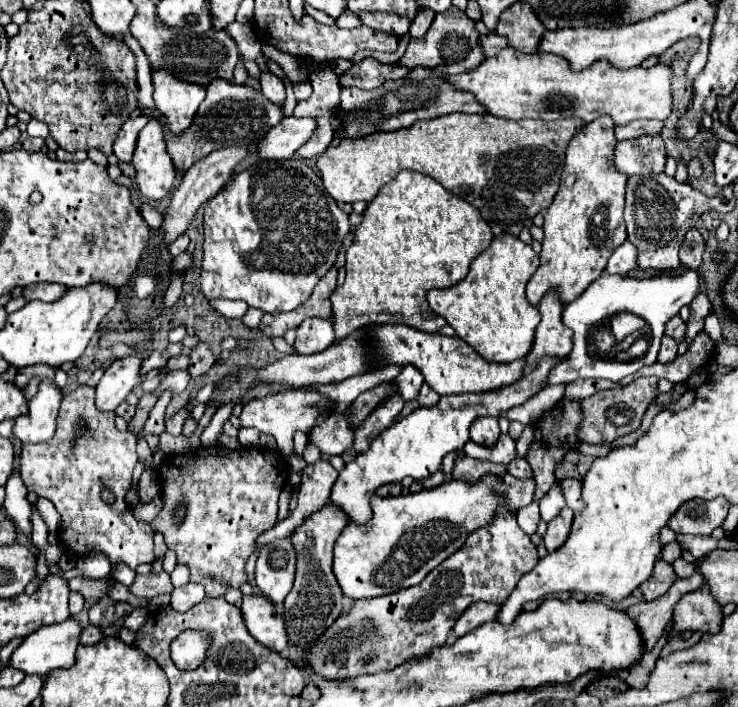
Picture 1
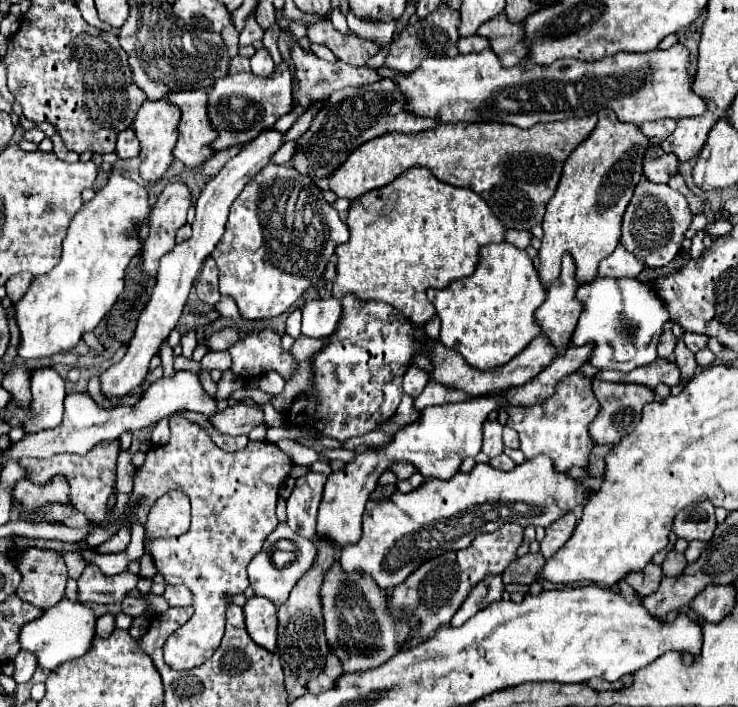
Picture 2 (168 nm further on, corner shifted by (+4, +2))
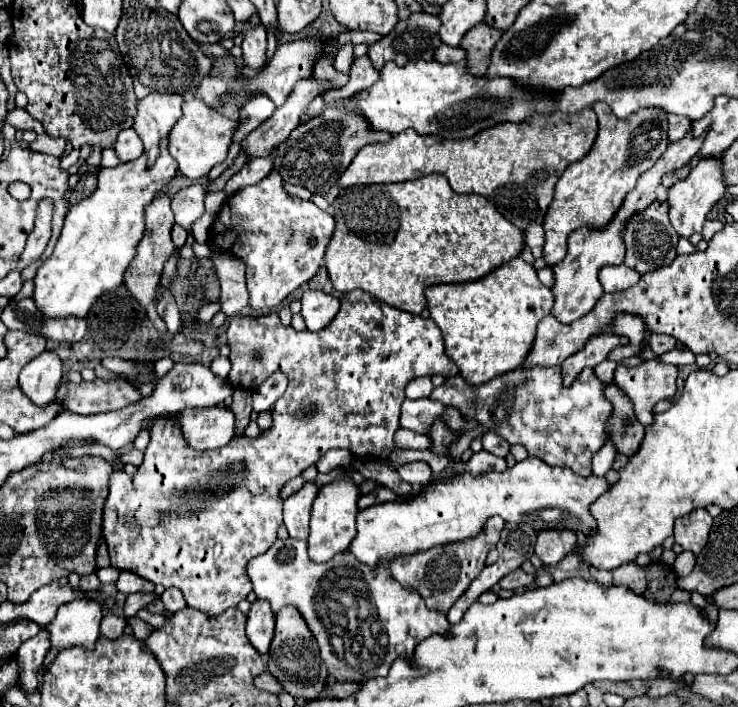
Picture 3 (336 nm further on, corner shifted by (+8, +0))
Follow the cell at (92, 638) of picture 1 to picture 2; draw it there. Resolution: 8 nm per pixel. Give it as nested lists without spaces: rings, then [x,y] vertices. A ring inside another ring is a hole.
[[[104,614],[102,618],[98,618],[96,622],[96,636],[98,638],[108,638],[114,630],[114,616],[112,614]]]

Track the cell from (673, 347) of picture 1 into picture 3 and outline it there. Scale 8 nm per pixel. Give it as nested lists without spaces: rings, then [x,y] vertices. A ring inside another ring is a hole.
[[[650,334],[648,342],[650,342],[650,348],[654,350],[654,354],[658,354],[658,356],[676,346],[676,338],[672,338],[668,334]]]

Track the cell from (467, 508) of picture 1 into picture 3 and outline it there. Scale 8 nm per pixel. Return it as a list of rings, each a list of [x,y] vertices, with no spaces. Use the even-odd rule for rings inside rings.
[[[528,456],[526,460],[518,462],[514,468],[508,468],[502,474],[486,474],[482,478],[474,476],[452,476],[450,480],[444,482],[434,482],[422,488],[410,502],[386,502],[386,504],[376,504],[370,506],[356,516],[356,528],[358,534],[350,544],[350,552],[364,564],[376,566],[378,560],[392,560],[394,556],[400,554],[414,554],[414,552],[424,552],[436,544],[448,544],[448,542],[458,542],[472,538],[482,532],[484,522],[490,516],[502,516],[506,522],[524,522],[534,526],[538,532],[540,530],[572,530],[572,532],[582,532],[582,534],[592,534],[596,530],[596,520],[590,514],[590,504],[602,496],[610,488],[606,478],[600,478],[596,474],[590,474],[588,478],[576,476],[568,468],[550,468],[544,464],[540,458]],[[552,510],[552,520],[546,522],[542,520],[542,512]]]

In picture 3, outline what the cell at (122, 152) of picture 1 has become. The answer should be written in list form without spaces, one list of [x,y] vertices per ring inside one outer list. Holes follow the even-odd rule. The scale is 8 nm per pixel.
[[[128,128],[128,130],[120,132],[120,136],[118,136],[116,144],[114,144],[114,150],[116,150],[120,162],[136,160],[136,158],[140,158],[140,154],[144,152],[142,140],[136,136],[136,130],[134,130],[134,128]]]

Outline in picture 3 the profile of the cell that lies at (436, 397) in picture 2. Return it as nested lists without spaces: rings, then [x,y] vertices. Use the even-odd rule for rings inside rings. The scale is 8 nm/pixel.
[[[560,366],[514,368],[482,386],[470,386],[458,374],[448,378],[440,388],[434,388],[430,398],[442,402],[444,406],[458,408],[462,416],[466,416],[466,420],[478,420],[482,426],[486,426],[492,432],[498,432],[510,444],[522,444],[530,456],[536,456],[550,466],[566,466],[580,476],[592,474],[592,458],[608,438],[606,422],[614,410],[612,402],[604,396],[604,384],[596,378],[592,368],[586,368],[570,388],[562,386]]]

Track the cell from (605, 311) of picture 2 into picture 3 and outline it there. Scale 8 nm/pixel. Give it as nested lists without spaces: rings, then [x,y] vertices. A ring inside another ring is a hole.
[[[616,316],[616,324],[612,328],[606,328],[604,332],[624,334],[630,338],[630,344],[626,348],[616,348],[616,352],[612,352],[608,360],[640,356],[640,344],[646,340],[646,330],[644,330],[644,322],[638,316]]]

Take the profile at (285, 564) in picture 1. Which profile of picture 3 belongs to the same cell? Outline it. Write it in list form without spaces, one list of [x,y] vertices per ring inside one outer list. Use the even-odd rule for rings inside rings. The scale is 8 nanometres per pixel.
[[[276,540],[276,544],[252,558],[248,562],[248,576],[254,584],[254,592],[260,600],[268,600],[272,604],[272,610],[278,612],[284,606],[294,606],[302,618],[306,620],[310,632],[314,634],[320,658],[326,664],[330,676],[334,676],[338,682],[364,682],[370,678],[386,676],[392,662],[402,658],[410,662],[414,658],[414,648],[418,642],[432,634],[450,634],[450,622],[444,612],[432,610],[424,604],[424,598],[410,586],[402,586],[396,582],[390,574],[390,566],[386,560],[382,560],[378,566],[368,566],[356,560],[350,550],[336,554],[332,560],[316,564],[306,554],[306,542],[304,540]]]

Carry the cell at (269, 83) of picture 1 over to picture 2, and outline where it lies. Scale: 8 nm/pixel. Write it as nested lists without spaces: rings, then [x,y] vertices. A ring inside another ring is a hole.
[[[256,50],[256,54],[250,58],[250,64],[252,64],[252,72],[256,76],[262,76],[262,78],[268,78],[274,74],[274,62],[272,62],[272,56],[268,54],[268,50]]]

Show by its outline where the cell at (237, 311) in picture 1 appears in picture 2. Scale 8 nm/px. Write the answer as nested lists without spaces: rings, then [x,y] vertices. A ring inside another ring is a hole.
[[[206,258],[202,266],[202,272],[196,282],[196,294],[204,304],[210,306],[216,306],[220,302],[220,292],[216,290],[216,264],[212,262],[212,258]]]

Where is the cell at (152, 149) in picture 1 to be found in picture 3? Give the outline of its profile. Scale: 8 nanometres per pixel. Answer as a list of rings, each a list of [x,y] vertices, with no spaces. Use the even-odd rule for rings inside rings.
[[[150,92],[138,102],[138,114],[134,116],[134,130],[144,142],[148,160],[158,158],[158,144],[164,136],[170,134],[174,124],[182,116],[182,94],[162,94]]]

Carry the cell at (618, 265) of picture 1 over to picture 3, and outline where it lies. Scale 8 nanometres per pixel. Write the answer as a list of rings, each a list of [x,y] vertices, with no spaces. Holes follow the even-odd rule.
[[[620,264],[620,266],[606,266],[600,270],[600,282],[604,286],[604,292],[622,292],[630,286],[634,286],[640,280],[638,272],[632,272],[632,268]]]

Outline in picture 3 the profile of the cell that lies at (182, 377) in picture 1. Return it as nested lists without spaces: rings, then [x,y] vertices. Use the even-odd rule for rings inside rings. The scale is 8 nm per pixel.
[[[219,300],[216,302],[205,304],[198,311],[198,322],[200,324],[209,323],[214,315],[220,311],[220,307],[221,305]]]

